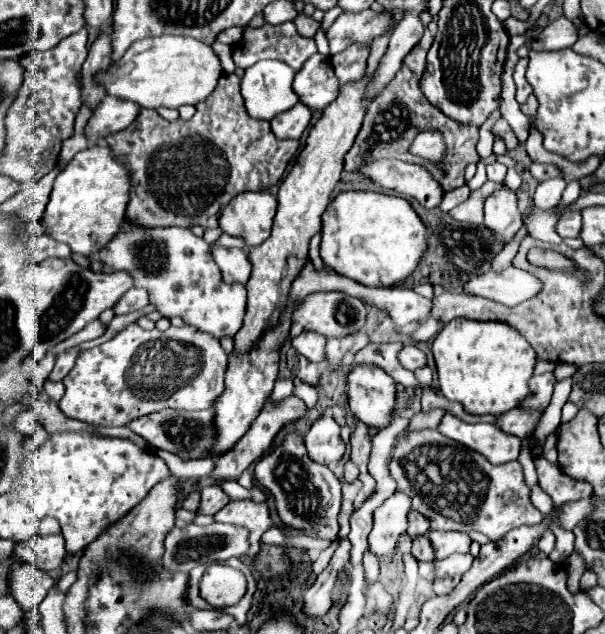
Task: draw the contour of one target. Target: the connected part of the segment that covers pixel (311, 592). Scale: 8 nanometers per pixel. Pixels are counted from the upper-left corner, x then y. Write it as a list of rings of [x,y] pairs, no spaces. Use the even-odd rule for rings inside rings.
[[[346,536],[340,538],[340,544],[338,544],[338,548],[336,548],[334,554],[332,554],[330,564],[328,564],[326,570],[316,578],[314,586],[308,588],[306,594],[304,594],[304,598],[306,598],[306,602],[304,602],[306,614],[310,614],[310,616],[324,616],[324,614],[330,610],[330,606],[332,606],[330,592],[332,592],[332,588],[334,588],[334,584],[336,584],[338,574],[342,572],[342,568],[344,568],[346,562],[350,560],[350,548],[352,548],[352,546],[350,546],[350,540],[348,540]]]

